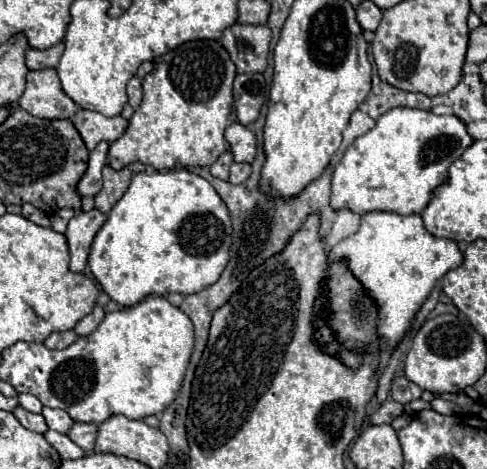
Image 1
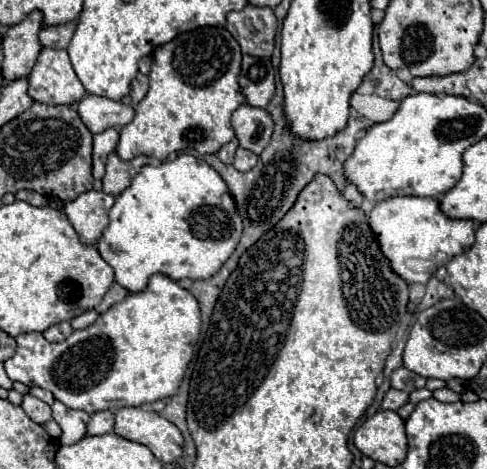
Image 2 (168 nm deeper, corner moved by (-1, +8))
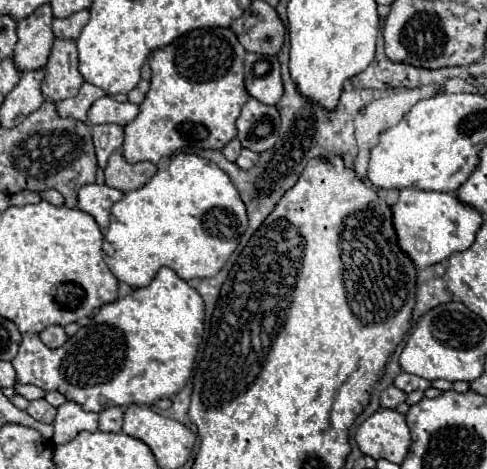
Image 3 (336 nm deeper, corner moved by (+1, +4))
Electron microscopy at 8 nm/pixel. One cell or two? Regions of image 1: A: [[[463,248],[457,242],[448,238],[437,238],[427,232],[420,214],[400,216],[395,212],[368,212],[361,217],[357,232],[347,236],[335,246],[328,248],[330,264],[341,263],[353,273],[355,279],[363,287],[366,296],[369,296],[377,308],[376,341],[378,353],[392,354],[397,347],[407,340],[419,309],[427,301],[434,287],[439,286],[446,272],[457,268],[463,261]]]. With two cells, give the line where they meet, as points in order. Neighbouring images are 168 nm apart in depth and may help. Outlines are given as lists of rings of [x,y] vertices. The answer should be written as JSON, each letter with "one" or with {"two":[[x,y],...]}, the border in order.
{"A":"one"}

